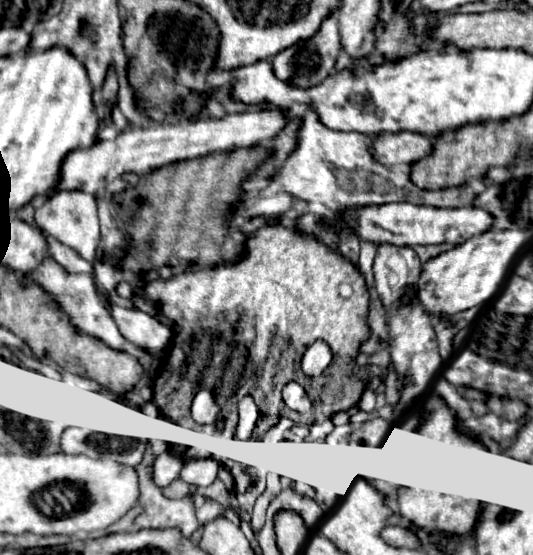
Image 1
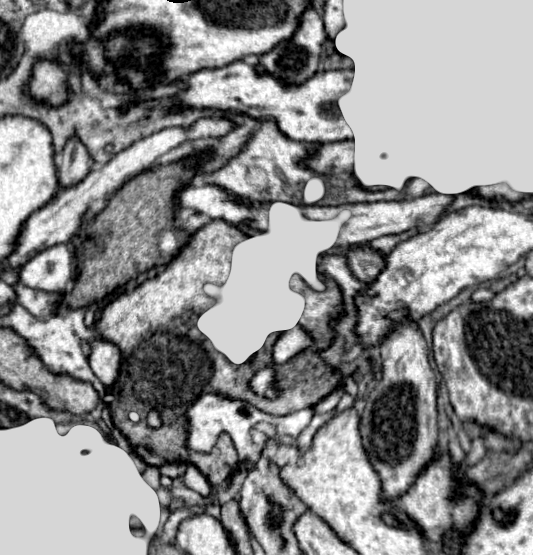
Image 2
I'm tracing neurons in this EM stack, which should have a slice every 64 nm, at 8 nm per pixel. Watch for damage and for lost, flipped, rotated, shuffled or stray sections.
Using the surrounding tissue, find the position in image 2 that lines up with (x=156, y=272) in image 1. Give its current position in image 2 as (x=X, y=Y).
(x=119, y=292)

